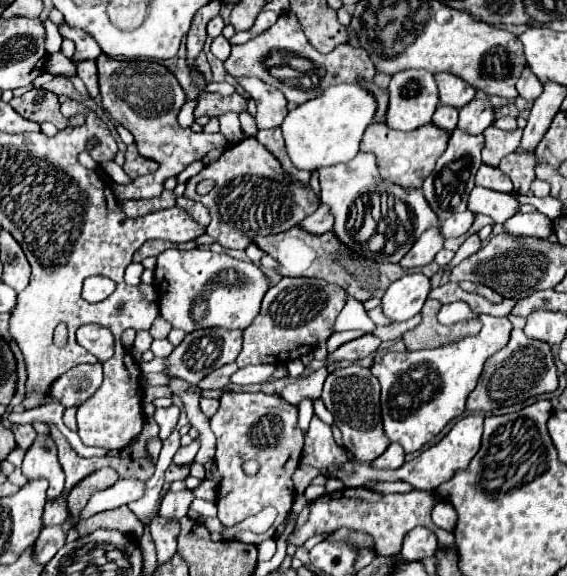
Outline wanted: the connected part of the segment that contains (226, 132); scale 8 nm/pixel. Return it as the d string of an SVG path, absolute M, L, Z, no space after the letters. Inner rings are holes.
M226 113L226 115L218 117L218 121L220 121L220 133L230 143L236 143L236 141L244 139L244 131L240 127L240 121L238 121L238 115L236 113Z

